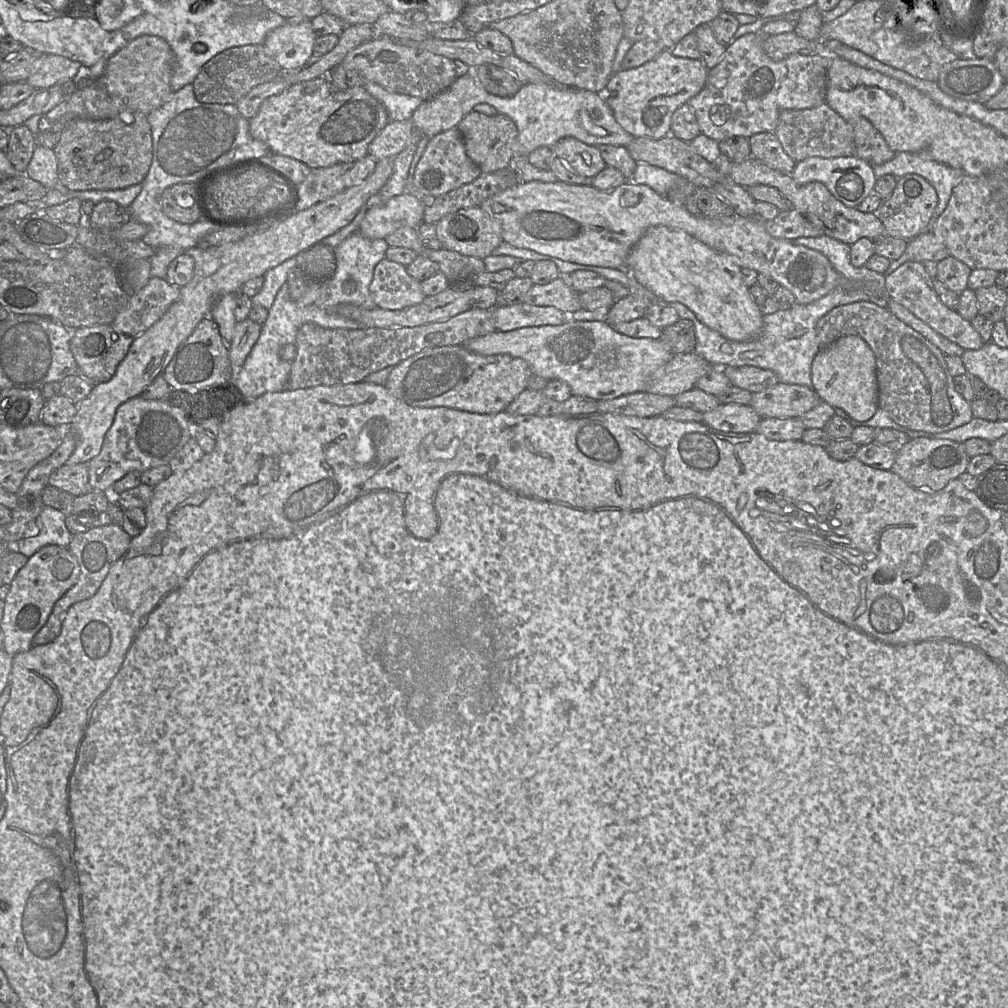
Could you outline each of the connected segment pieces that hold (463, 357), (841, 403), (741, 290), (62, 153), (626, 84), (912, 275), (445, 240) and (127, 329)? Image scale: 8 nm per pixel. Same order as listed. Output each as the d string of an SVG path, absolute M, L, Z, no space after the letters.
M464 345L426 349L393 367L386 383L388 391L413 407L449 407L479 414L495 414L527 388L533 372L529 364L508 354L480 355Z
M857 335L840 337L822 348L813 359L811 377L822 402L843 409L856 421L869 420L879 408L876 358L869 345Z
M663 225L647 229L631 249L625 269L638 283L665 303L681 303L690 309L700 322L725 338L745 342L756 338L763 327L763 313L752 299L742 280L742 268L727 254L718 252L680 229Z
M131 112L133 122L125 123L119 115L109 119L79 118L70 121L53 148L57 158L60 187L70 191L118 190L141 184L153 159L152 130L146 114Z
M663 50L637 68L613 73L604 98L617 123L634 138L659 140L670 134L673 113L703 89L708 71L700 60L675 57L670 50Z
M907 261L884 278L885 296L898 302L934 331L964 350L978 350L985 344L971 322L963 319L956 310L949 309L939 299L933 280L922 263Z
M481 207L449 213L435 225L443 248L482 260L504 242L500 224Z
M151 277L148 283L137 293L130 296L127 305L118 313L112 322L116 331L135 338L155 324L179 298L181 287L169 284L165 279Z

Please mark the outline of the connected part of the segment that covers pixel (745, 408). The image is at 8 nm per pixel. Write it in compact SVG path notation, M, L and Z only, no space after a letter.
M721 404L703 413L702 423L725 433L754 432L763 418L749 405Z

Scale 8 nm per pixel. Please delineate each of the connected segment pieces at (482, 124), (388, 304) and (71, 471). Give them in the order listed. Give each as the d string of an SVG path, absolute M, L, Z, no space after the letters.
M472 110L457 125L461 132L467 156L480 168L482 173L507 169L513 158L513 144L518 136L515 122L506 115L497 113L488 116Z
M382 259L375 267L369 291L376 307L403 310L425 299L421 283L407 272L406 266Z
M88 463L62 465L50 475L48 485L66 491L74 497L92 492L89 483Z

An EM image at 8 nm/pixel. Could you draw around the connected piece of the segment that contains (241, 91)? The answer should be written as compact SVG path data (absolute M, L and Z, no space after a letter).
M246 45L233 47L218 53L211 58L200 70L193 81L195 98L206 104L236 104L252 88L265 82L271 81L283 72L280 65L269 56L263 45Z

